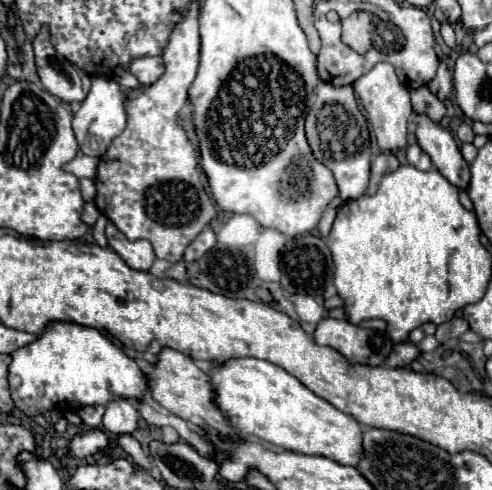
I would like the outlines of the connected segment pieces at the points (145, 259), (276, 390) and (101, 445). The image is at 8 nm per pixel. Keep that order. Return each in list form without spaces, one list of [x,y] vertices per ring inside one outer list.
[[[109,223],[105,229],[109,247],[135,271],[149,271],[149,267],[155,261],[155,253],[149,241],[139,239],[139,241],[129,241],[125,239],[125,235],[113,225]]]
[[[229,359],[223,365],[213,365],[211,383],[217,393],[217,405],[243,437],[255,437],[293,453],[321,455],[341,465],[355,467],[363,459],[361,425],[317,397],[285,369],[261,359]]]
[[[89,429],[89,431],[83,431],[83,433],[77,433],[73,439],[71,439],[71,455],[73,457],[87,457],[87,455],[95,455],[99,451],[105,451],[109,449],[109,435],[103,433],[101,429]]]

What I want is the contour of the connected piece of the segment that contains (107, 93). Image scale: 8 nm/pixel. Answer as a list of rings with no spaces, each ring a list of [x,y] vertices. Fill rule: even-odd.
[[[93,77],[93,85],[79,111],[73,117],[73,133],[79,143],[79,151],[89,157],[101,157],[111,141],[125,129],[125,93],[115,79]]]

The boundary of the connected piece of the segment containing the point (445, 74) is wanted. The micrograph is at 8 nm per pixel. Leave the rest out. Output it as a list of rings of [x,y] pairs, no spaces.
[[[439,63],[437,75],[435,75],[435,79],[429,83],[429,89],[431,89],[431,93],[437,95],[441,101],[451,95],[453,83],[451,83],[451,73],[449,73],[449,69],[447,69],[445,63]]]

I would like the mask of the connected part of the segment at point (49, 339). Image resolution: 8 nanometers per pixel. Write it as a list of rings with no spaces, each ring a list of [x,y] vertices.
[[[51,323],[31,345],[11,353],[9,389],[15,405],[29,417],[49,409],[77,411],[87,405],[107,405],[115,399],[141,401],[149,381],[139,365],[97,329],[75,323]]]

